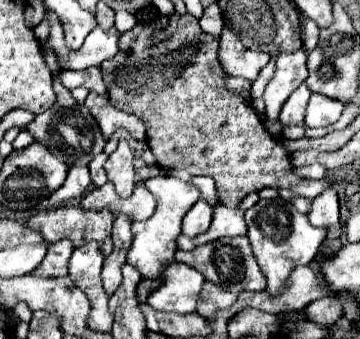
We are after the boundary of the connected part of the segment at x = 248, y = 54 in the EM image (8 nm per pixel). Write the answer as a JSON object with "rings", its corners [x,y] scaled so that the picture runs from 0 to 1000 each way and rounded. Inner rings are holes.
{"rings":[[[625,86],[614,97],[614,139],[608,139],[608,186],[631,221],[647,227],[681,227],[692,239],[708,239],[719,209],[747,186],[742,156],[692,150],[675,139],[669,115],[642,91]]]}

